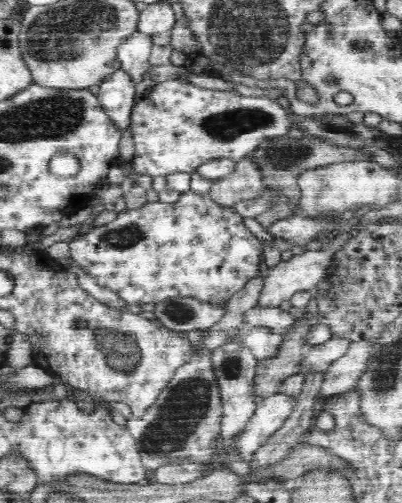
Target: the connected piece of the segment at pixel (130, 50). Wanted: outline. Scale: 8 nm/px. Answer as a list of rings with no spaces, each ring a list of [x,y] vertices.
[[[137,31],[127,40],[123,40],[116,51],[121,70],[129,73],[136,84],[150,69],[149,58],[154,46],[151,38],[152,35]]]

